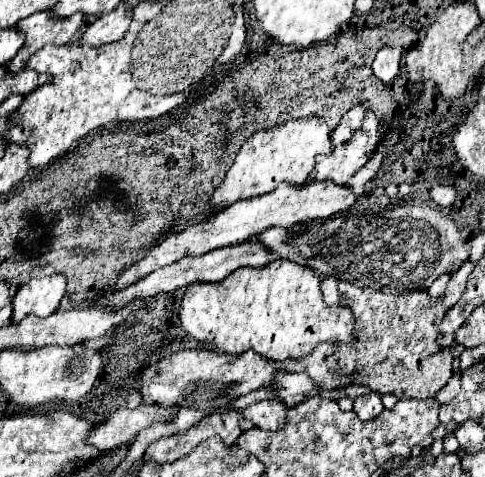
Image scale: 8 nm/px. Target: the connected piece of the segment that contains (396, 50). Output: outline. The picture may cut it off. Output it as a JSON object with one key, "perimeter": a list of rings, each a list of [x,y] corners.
{"perimeter":[[[385,46],[377,52],[375,60],[373,60],[373,72],[379,80],[383,80],[385,84],[391,82],[397,74],[399,74],[399,66],[401,66],[401,56],[403,56],[403,48],[401,46]]]}

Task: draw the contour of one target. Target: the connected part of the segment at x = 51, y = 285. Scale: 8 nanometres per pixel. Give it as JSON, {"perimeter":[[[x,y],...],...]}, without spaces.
{"perimeter":[[[53,274],[45,278],[33,278],[23,284],[13,298],[13,322],[25,318],[27,314],[35,314],[45,318],[53,314],[67,292],[67,278],[65,274]]]}

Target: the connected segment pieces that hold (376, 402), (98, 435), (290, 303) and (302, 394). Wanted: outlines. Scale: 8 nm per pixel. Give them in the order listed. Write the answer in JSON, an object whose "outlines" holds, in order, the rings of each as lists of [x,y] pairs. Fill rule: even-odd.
{"outlines":[[[[369,392],[369,394],[361,394],[355,398],[355,414],[361,420],[373,420],[383,412],[383,404],[381,404],[381,394],[377,392]]],[[[139,404],[135,410],[121,408],[111,414],[103,424],[99,424],[89,442],[103,452],[111,452],[121,444],[127,444],[137,438],[139,430],[151,426],[153,422],[169,422],[177,414],[177,406],[159,406],[159,404]]],[[[275,258],[259,268],[235,270],[215,284],[189,286],[179,320],[193,338],[225,354],[243,354],[253,348],[267,360],[303,358],[321,342],[353,342],[353,312],[347,306],[327,306],[319,284],[321,276],[311,268]]],[[[277,370],[271,380],[271,390],[275,392],[275,398],[283,402],[287,408],[293,408],[301,404],[305,398],[317,396],[321,392],[321,386],[311,380],[307,372],[285,372]]]]}

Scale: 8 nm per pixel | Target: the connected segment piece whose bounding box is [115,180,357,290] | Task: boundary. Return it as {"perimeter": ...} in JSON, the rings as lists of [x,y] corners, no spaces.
{"perimeter":[[[321,180],[321,182],[305,182],[305,184],[281,184],[277,190],[265,194],[265,196],[257,196],[257,198],[247,198],[247,200],[239,200],[235,204],[231,204],[229,208],[219,210],[217,214],[189,228],[185,228],[179,234],[171,234],[169,238],[165,238],[159,246],[151,248],[151,252],[137,262],[135,266],[127,268],[125,272],[121,272],[119,282],[115,286],[115,290],[123,290],[125,286],[131,286],[133,282],[145,278],[145,274],[151,274],[153,270],[173,264],[185,256],[201,256],[205,252],[217,250],[219,246],[235,246],[239,242],[245,242],[257,234],[261,234],[263,230],[271,228],[271,226],[293,226],[295,222],[305,222],[305,220],[325,220],[335,216],[337,212],[343,212],[347,208],[351,208],[355,204],[357,196],[353,194],[353,190],[349,186],[343,184],[335,184],[331,180]]]}

